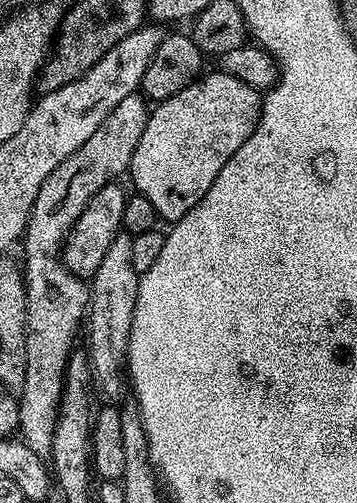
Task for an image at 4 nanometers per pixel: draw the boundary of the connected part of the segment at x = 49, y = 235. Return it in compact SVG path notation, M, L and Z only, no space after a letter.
M136 93L125 97L117 109L97 125L97 133L81 145L49 177L45 177L45 185L41 185L41 193L37 193L37 201L33 201L31 212L27 218L27 230L23 232L21 248L23 247L23 259L21 258L21 270L23 282L27 284L27 296L25 297L25 385L17 393L19 401L19 429L18 434L22 442L33 449L33 453L39 456L50 456L53 445L53 429L57 429L57 417L59 406L63 396L65 385L65 373L69 365L69 357L76 350L75 338L80 338L81 328L85 323L85 316L89 310L91 292L88 284L78 279L74 273L63 264L63 243L67 234L75 228L75 222L85 213L89 201L105 185L116 182L119 174L126 172L131 166L133 149L137 149L137 141L141 141L141 133L145 133L147 116L149 114L149 103L142 94Z

